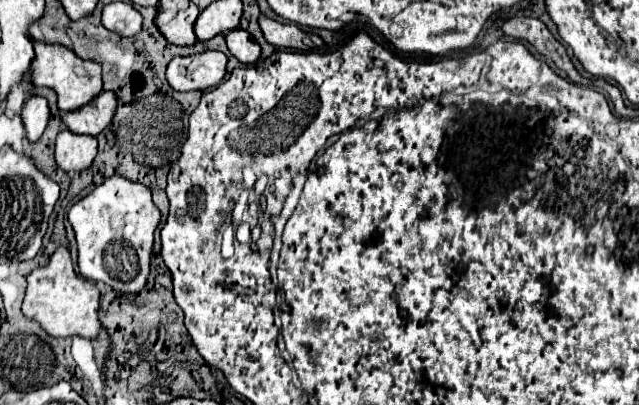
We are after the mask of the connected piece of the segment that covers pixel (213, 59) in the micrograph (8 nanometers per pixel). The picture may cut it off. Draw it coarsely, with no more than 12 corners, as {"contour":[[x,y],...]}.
{"contour":[[220,51],[174,57],[166,79],[176,91],[204,91],[224,79]]}

